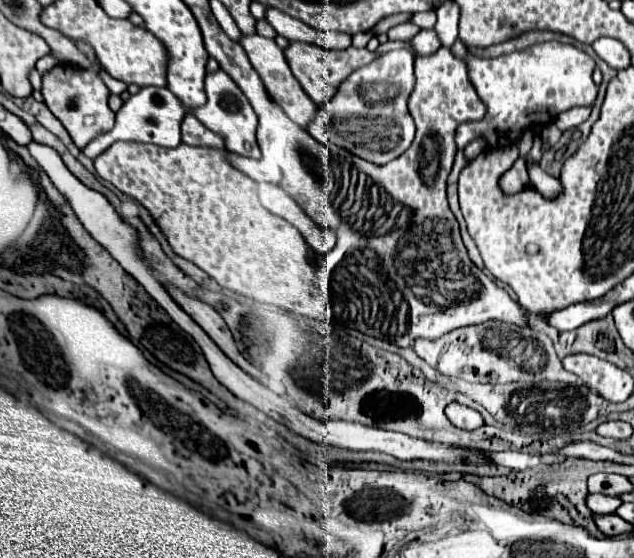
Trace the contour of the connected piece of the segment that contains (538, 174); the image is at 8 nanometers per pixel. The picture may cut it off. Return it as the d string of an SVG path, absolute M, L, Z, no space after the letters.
M529 162L527 170L529 170L531 186L535 190L539 190L543 196L549 196L549 198L555 198L555 194L559 194L559 180L549 176L547 172L543 172L537 162Z

